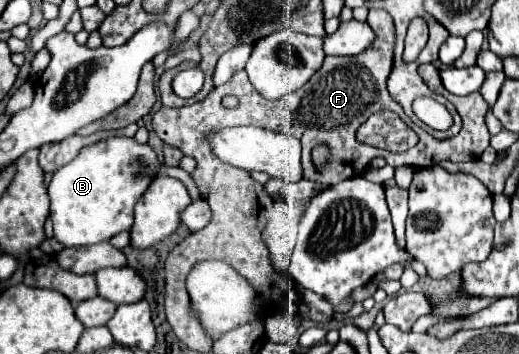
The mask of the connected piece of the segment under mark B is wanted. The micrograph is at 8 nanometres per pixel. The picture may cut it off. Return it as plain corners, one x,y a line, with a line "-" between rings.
107,137
83,147
71,163
53,175
47,187
55,239
65,247
81,247
109,241
113,235
129,231
133,207
151,181
161,175
161,167
155,149
149,143
137,143
133,137

